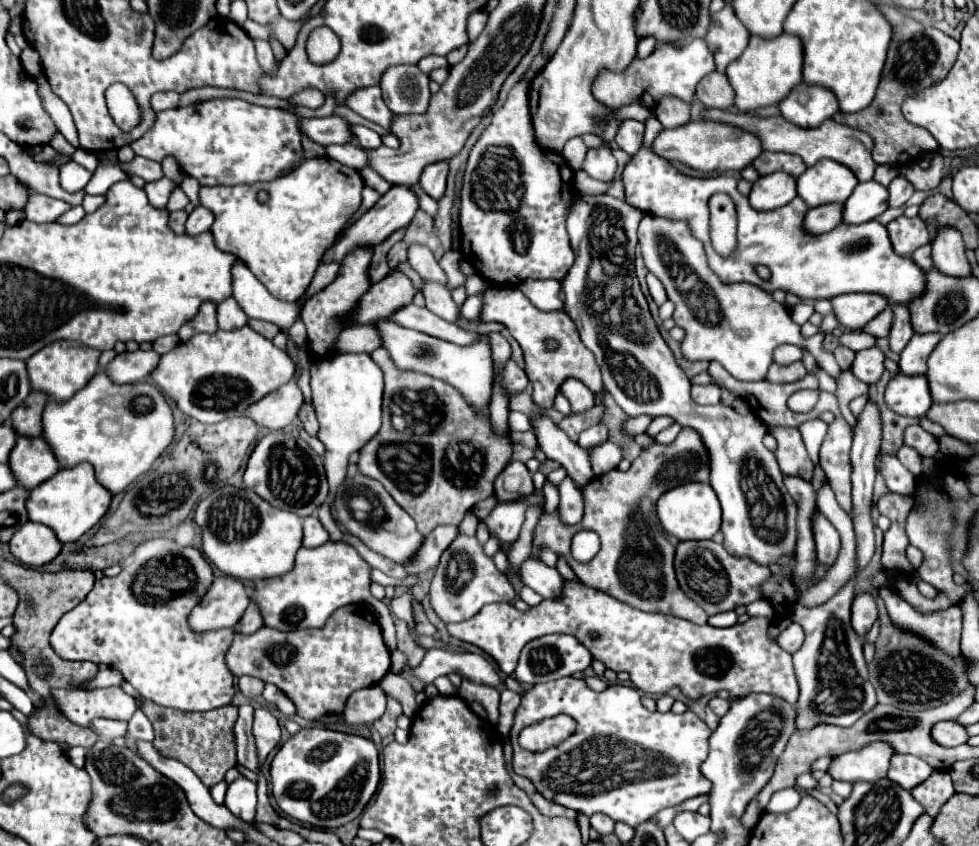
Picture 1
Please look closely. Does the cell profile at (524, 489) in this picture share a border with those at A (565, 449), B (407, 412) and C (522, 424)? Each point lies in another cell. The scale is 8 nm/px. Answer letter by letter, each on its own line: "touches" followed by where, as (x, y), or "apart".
A: apart
B: touches (497, 476)
C: apart

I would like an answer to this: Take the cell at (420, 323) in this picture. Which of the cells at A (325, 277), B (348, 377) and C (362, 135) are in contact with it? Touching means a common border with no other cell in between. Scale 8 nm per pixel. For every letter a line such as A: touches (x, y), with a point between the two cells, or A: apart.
A: apart
B: apart
C: apart

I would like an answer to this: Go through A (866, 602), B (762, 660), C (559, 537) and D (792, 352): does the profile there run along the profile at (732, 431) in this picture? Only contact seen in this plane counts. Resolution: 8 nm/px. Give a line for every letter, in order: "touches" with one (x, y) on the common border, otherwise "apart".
A: apart
B: touches (784, 555)
C: touches (704, 448)
D: apart

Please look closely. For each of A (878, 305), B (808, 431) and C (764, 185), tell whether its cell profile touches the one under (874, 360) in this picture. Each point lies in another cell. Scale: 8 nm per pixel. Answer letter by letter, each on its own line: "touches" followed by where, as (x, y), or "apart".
A: apart
B: apart
C: apart

